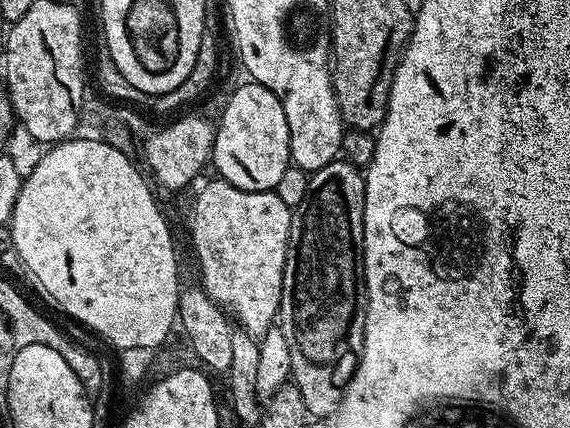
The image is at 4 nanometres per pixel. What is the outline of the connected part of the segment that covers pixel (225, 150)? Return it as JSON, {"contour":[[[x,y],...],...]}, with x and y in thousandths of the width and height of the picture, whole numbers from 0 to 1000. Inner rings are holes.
{"contour":[[[423,192],[379,297],[370,367],[375,390],[379,381],[377,407],[418,442],[482,446],[495,404],[502,404],[509,386],[511,367],[509,301],[502,292],[493,224],[458,194]]]}

